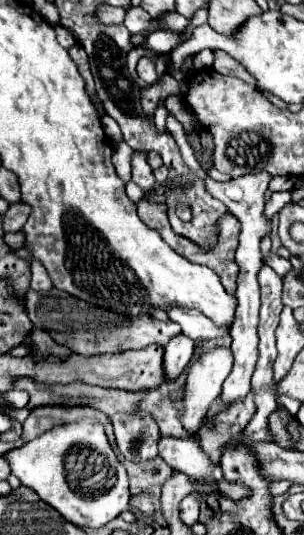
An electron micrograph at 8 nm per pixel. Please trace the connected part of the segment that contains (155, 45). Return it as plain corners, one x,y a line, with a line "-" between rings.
156,31
148,37
148,49
154,53
164,53
164,51
172,51
178,45
182,45
186,41
184,33
174,33
174,31

